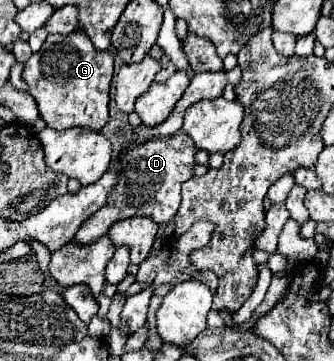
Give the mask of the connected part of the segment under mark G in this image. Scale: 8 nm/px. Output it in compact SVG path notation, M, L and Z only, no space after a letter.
M83 31L69 35L49 35L43 47L29 57L23 69L23 79L29 85L29 95L37 101L43 121L55 131L69 127L85 127L101 131L109 117L109 85L113 77L113 55L97 51Z

